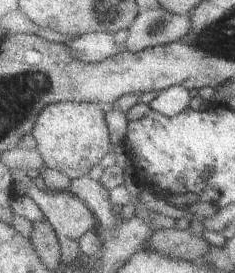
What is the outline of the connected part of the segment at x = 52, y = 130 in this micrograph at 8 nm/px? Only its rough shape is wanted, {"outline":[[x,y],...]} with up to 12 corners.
{"outline":[[96,102],[47,105],[32,135],[46,167],[88,176],[114,147]]}

